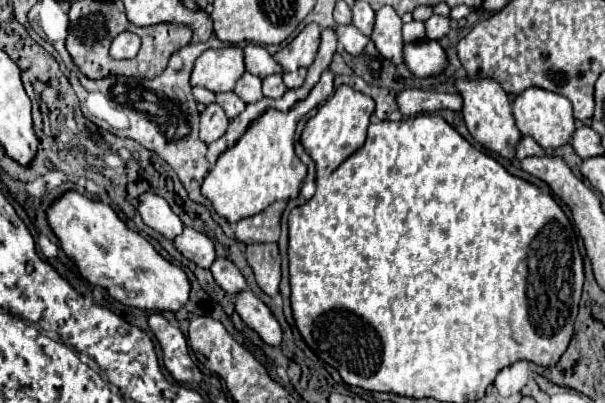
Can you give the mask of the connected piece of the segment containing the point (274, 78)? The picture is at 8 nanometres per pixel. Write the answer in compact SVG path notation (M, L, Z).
M271 74L263 80L263 96L281 98L285 92L287 92L287 86L283 84L283 74Z

